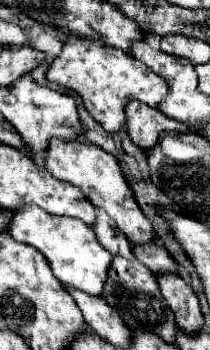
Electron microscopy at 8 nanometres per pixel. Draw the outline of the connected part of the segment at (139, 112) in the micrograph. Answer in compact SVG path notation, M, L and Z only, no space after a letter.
M131 101L125 109L127 113L127 133L133 143L137 143L143 151L149 151L157 145L163 131L187 133L189 127L161 115L159 109L151 109L141 101Z

